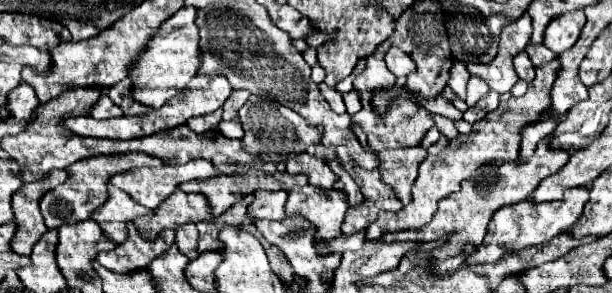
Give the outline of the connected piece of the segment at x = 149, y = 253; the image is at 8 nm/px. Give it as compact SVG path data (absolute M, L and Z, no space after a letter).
M130 224L126 228L128 228L126 242L118 244L110 252L100 252L96 256L96 260L110 272L126 274L138 268L146 268L146 264L154 260L154 256L160 256L162 252L166 252L166 248L170 248L170 244L174 244L174 230L162 230L154 242L146 242L138 234L138 230L130 228Z

